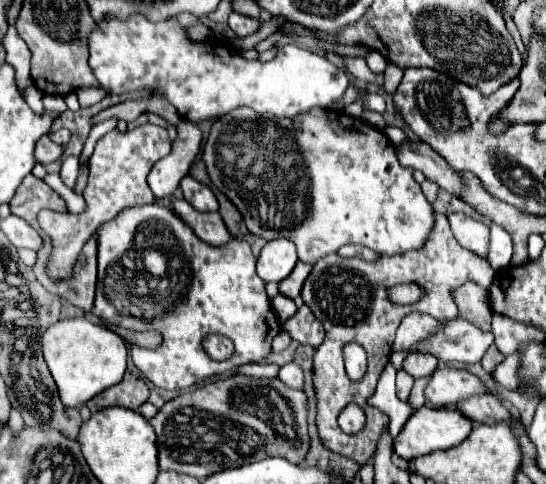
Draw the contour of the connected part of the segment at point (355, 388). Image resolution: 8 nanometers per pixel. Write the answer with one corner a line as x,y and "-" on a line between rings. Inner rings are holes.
436,213
436,223
430,233
430,239
422,247
422,251
408,251
406,255
392,255
380,257
376,263
366,263
362,259
344,259
336,253
322,257
312,273
308,275
302,287
304,303
314,311
320,323
326,329
324,343
314,353
314,387
318,389
318,433
322,443
344,455
354,459
360,465
374,455
376,441
380,431
388,425
388,415
382,413
378,407
372,407
368,399
372,397
378,377
384,371
388,357
392,353
394,333
408,313
428,313
434,319
454,319
458,317
456,303
452,301
450,293
460,287
462,283
474,281
484,289
490,289
496,271
486,263
484,257
474,255
472,251
464,249
452,235
450,223
446,215
-
416,281
426,289
426,295
412,303
396,307
386,299
386,287
-
350,341
358,341
368,353
368,371
360,381
352,381
344,369
344,345
-
358,403
366,411
366,425
358,435
346,435
336,423
338,413
348,405

